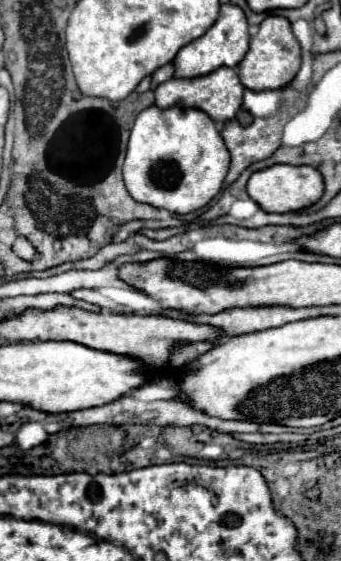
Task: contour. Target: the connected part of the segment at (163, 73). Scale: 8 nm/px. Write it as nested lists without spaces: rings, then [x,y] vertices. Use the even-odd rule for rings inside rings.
[[[168,62],[168,64],[164,64],[162,68],[158,68],[158,70],[154,72],[154,76],[152,76],[152,90],[154,90],[160,82],[170,80],[172,76],[174,76],[174,62]]]

